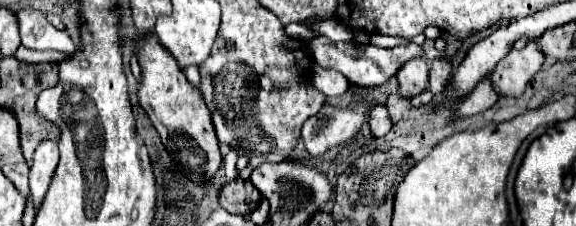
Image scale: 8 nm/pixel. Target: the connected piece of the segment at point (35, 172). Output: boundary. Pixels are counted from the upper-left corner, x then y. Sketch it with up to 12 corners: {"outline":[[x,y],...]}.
{"outline":[[57,141],[35,151],[29,187],[35,209],[49,189],[57,163]]}

